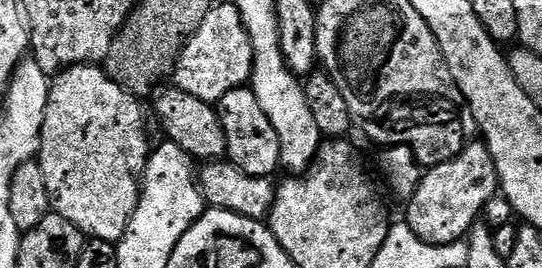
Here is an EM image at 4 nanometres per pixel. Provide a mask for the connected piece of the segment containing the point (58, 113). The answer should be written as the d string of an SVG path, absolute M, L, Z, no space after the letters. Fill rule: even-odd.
M81 63L57 72L56 78L49 84L47 107L43 113L42 134L38 144L36 162L43 171L44 184L47 186L47 195L50 198L53 214L72 221L72 225L76 225L76 229L81 231L83 236L90 238L91 235L92 238L103 239L110 245L117 244L137 207L140 180L146 167L148 146L146 147L146 135L142 132L142 111L138 108L138 103L139 100L135 96L127 93L120 85L116 85L116 81L109 79L101 66Z

